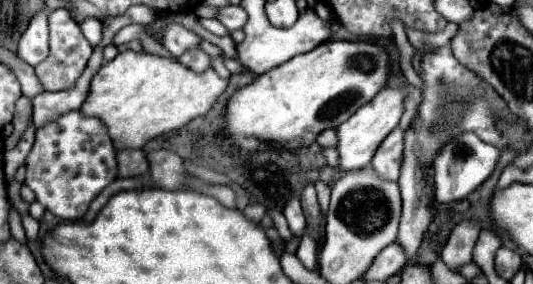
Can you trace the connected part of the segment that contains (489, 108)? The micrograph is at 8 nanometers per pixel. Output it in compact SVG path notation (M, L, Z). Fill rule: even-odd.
M441 47L437 49L437 53L429 57L425 55L421 69L423 69L421 79L425 83L423 103L419 107L419 117L413 121L411 129L405 131L405 159L399 177L399 187L403 191L403 215L401 215L397 243L405 249L409 261L417 255L423 241L423 233L427 231L433 219L427 195L431 181L425 177L427 175L425 167L431 167L431 159L439 153L439 149L463 131L473 131L479 139L497 147L505 147L505 139L501 137L495 125L499 117L511 115L509 107L493 91L493 87L487 85L481 77L477 77L469 69L465 69L453 57L449 47Z

